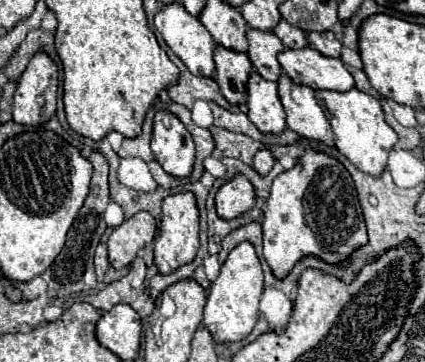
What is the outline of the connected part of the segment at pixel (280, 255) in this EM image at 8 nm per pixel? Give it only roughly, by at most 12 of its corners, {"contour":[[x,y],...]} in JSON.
{"contour":[[306,150],[274,178],[264,258],[340,264],[368,242],[350,174]]}

